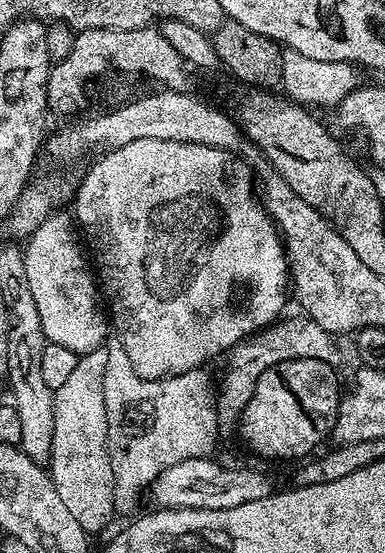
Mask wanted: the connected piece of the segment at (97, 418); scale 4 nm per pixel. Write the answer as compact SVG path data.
M101 346L81 355L65 385L54 392L53 448L48 472L59 498L89 534L104 529L116 514L113 506L113 467L110 466L107 450L106 404L103 397L108 353L107 347Z

